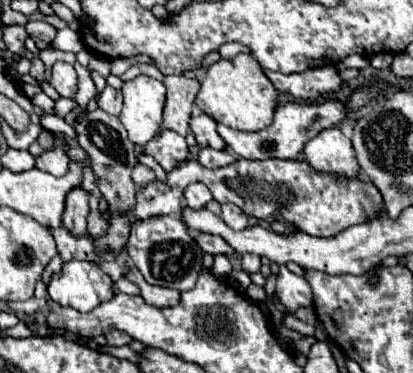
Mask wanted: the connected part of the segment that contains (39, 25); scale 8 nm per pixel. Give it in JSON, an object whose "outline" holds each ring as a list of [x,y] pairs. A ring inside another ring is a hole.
{"outline":[[[28,21],[24,25],[24,29],[26,29],[28,37],[32,37],[32,39],[44,39],[46,43],[54,41],[54,37],[56,37],[56,29],[52,25],[48,25],[48,23],[42,23],[42,21]]]}

